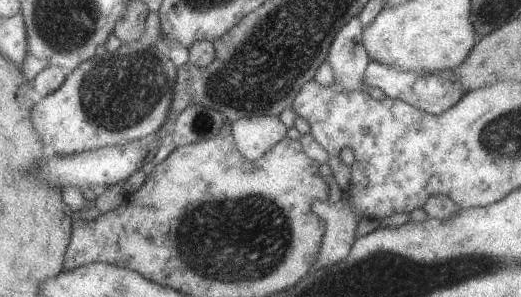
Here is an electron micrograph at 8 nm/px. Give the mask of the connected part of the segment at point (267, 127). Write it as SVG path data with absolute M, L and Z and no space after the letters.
M280 116L242 118L231 123L233 133L242 155L258 160L288 135L288 128Z

